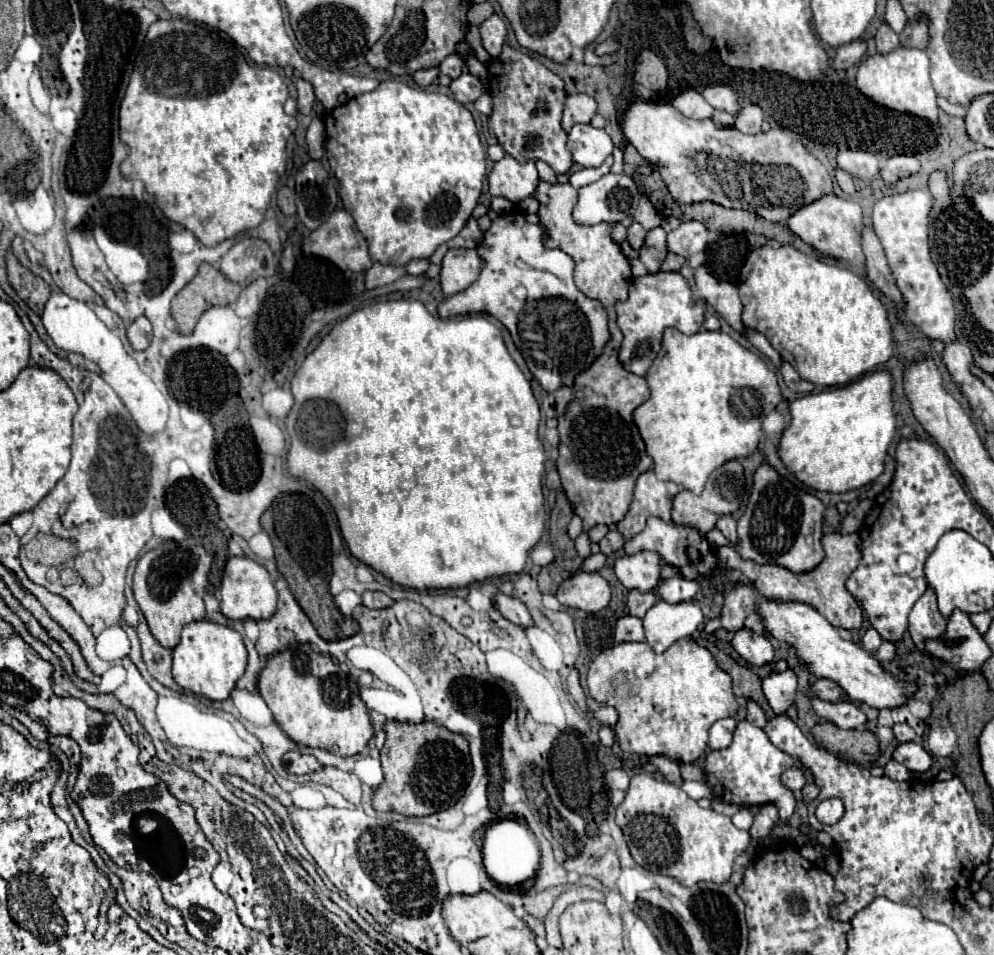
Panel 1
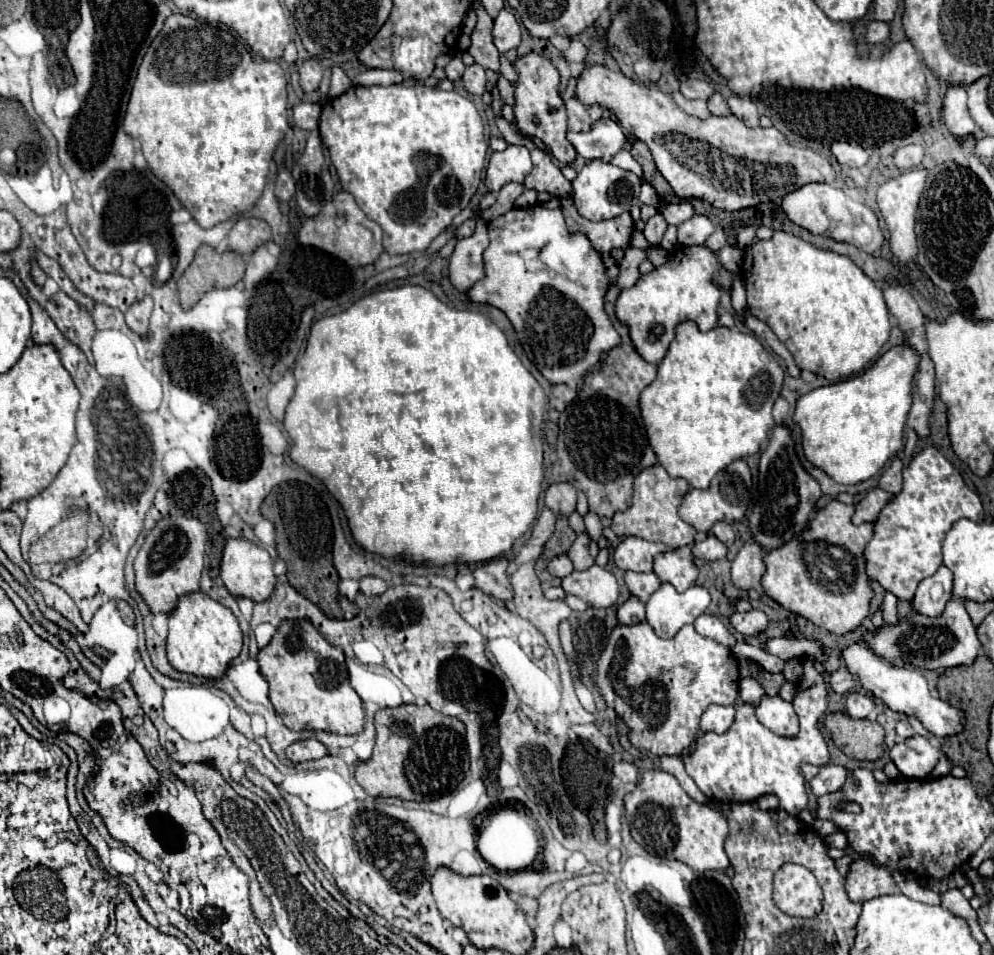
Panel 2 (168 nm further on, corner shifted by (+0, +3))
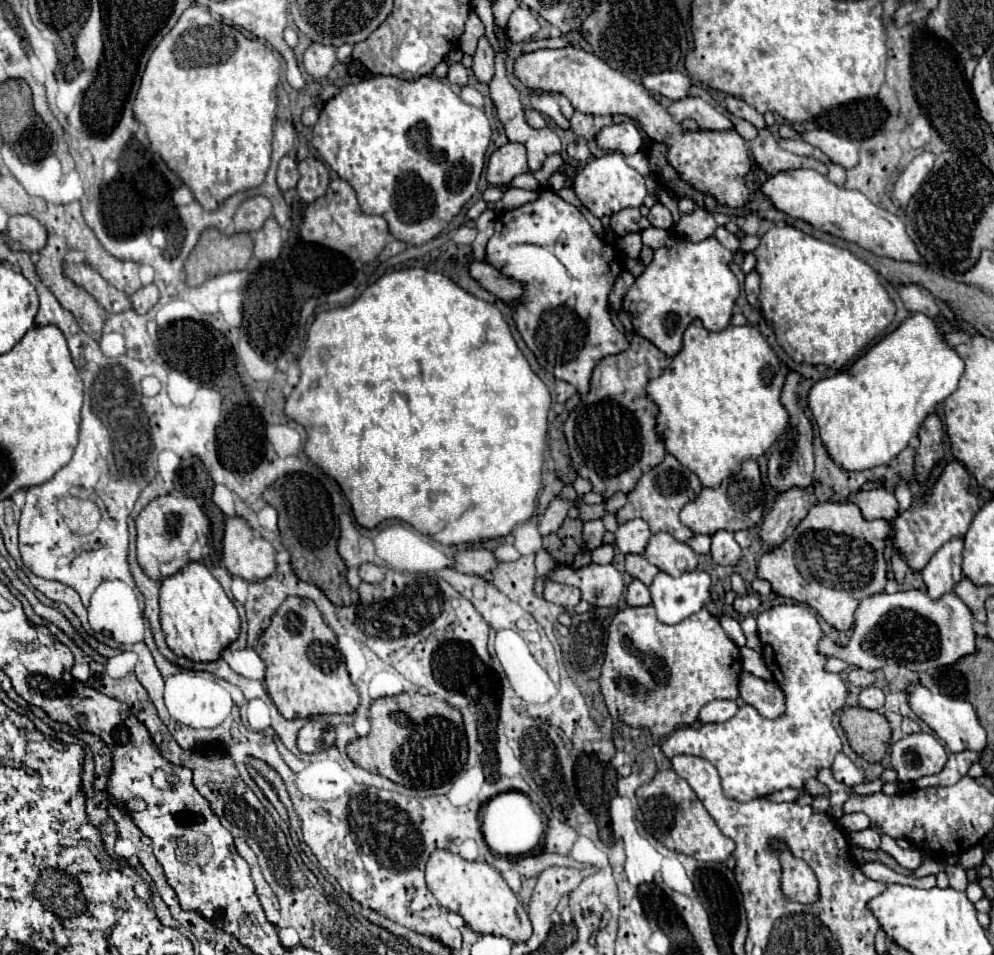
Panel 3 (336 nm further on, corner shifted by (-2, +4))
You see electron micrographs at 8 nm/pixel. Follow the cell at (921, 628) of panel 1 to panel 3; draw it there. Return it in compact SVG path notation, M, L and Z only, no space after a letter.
M963 537L951 539L933 555L929 565L925 567L923 581L927 587L927 595L931 599L941 599L945 593L951 593L955 585L963 579L961 551L963 551Z

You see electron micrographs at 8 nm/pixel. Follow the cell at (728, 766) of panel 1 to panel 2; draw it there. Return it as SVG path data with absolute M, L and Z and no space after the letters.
M801 658L803 678L795 692L795 712L799 716L797 736L779 736L765 728L753 712L753 706L737 706L733 726L723 732L705 732L697 738L693 754L683 754L687 774L697 786L717 802L755 802L763 794L775 794L779 808L797 816L807 808L807 788L801 774L801 764L811 762L815 766L829 764L831 752L819 730L819 718L827 710L827 682L813 668L813 658Z

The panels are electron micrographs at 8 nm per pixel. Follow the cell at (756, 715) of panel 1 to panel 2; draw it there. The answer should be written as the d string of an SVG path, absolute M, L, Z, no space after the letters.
M749 676L749 678L741 678L741 682L739 682L739 698L741 698L743 702L755 706L755 704L761 700L763 694L765 694L765 692L763 692L761 684L759 684L755 678L751 678L751 676Z

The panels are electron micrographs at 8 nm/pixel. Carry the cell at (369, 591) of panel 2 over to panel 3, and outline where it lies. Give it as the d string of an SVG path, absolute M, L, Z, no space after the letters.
M365 563L359 567L359 577L365 581L365 583L381 583L383 577L385 577L385 567L377 567L377 565L371 565L371 563Z

